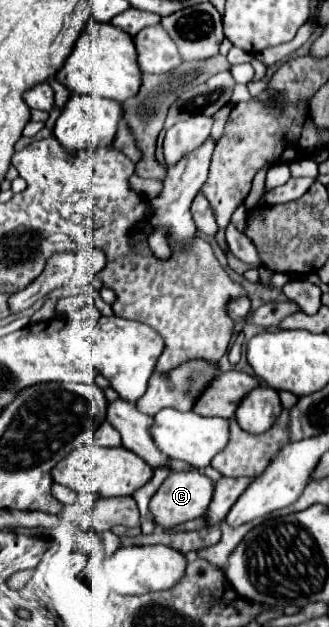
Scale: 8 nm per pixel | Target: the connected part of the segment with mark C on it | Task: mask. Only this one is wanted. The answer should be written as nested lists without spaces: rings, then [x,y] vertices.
[[[201,470],[195,472],[171,472],[167,480],[161,484],[161,488],[155,492],[155,496],[149,502],[149,514],[153,516],[153,522],[161,530],[169,530],[173,526],[179,526],[183,522],[195,520],[207,512],[207,506],[213,498],[215,482],[209,480]]]

